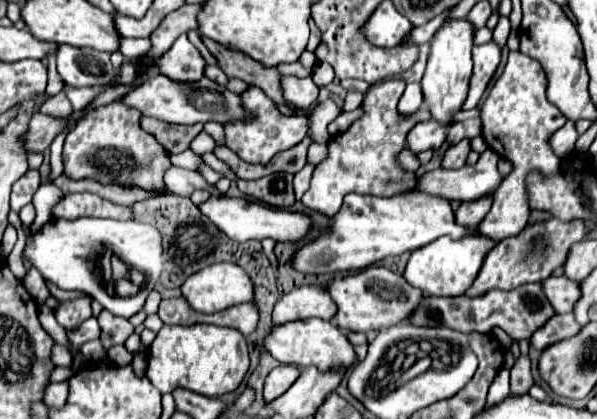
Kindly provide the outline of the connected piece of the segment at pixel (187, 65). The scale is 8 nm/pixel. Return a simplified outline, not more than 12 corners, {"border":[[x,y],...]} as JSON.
{"border":[[178,36],[160,58],[158,70],[172,80],[196,82],[204,58]]}

